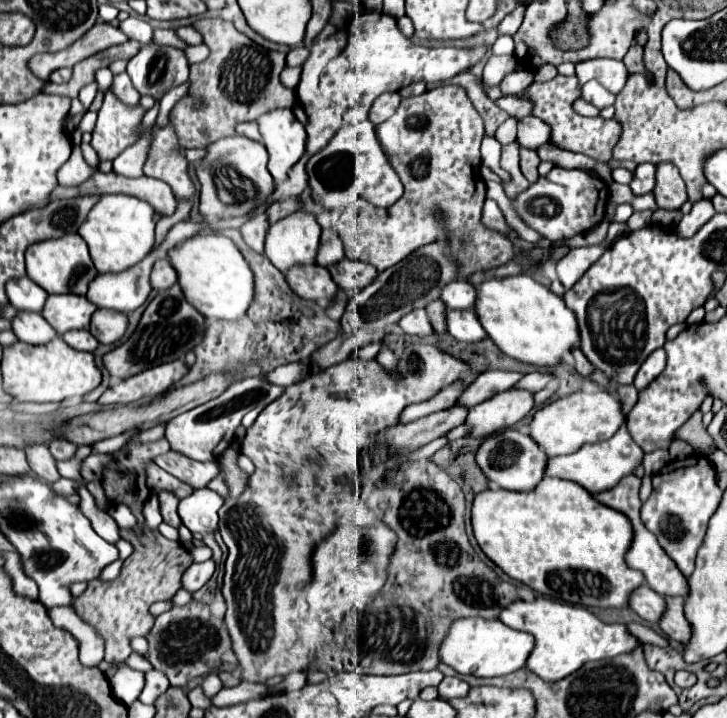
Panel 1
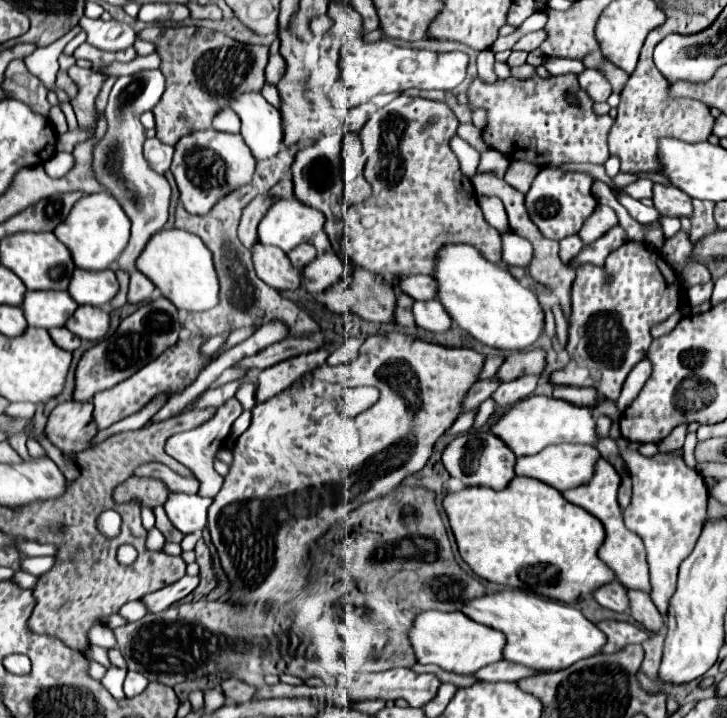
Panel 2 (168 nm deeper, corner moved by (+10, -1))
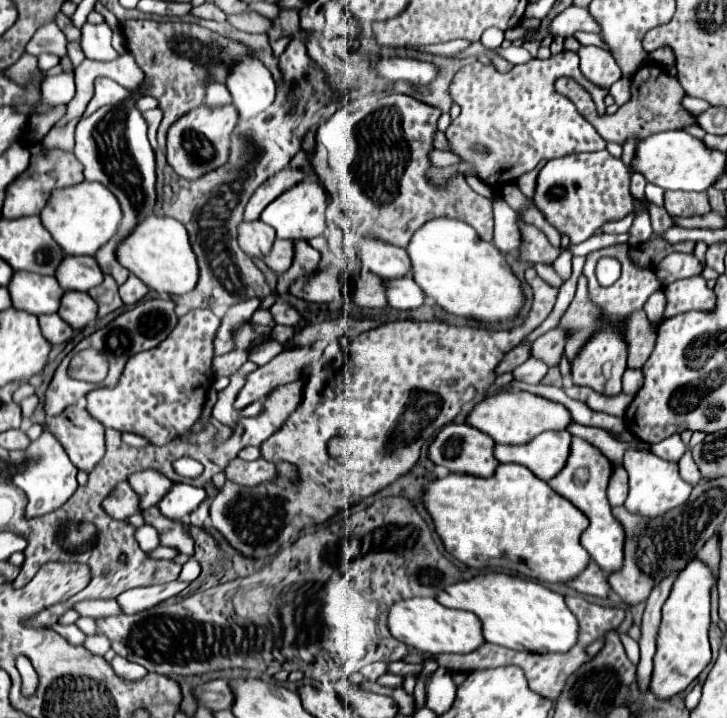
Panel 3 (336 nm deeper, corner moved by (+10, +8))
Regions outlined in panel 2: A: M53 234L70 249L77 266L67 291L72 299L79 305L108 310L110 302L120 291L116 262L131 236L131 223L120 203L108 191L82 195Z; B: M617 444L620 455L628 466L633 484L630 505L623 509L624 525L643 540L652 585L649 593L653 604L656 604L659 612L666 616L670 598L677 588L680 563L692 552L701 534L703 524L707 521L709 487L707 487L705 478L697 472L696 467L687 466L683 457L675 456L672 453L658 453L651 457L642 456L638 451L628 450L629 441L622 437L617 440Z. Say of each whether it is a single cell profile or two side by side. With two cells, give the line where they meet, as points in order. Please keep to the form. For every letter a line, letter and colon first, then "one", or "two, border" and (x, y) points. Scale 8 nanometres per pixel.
A: two, border (77, 268), (91, 271), (115, 268)
B: one

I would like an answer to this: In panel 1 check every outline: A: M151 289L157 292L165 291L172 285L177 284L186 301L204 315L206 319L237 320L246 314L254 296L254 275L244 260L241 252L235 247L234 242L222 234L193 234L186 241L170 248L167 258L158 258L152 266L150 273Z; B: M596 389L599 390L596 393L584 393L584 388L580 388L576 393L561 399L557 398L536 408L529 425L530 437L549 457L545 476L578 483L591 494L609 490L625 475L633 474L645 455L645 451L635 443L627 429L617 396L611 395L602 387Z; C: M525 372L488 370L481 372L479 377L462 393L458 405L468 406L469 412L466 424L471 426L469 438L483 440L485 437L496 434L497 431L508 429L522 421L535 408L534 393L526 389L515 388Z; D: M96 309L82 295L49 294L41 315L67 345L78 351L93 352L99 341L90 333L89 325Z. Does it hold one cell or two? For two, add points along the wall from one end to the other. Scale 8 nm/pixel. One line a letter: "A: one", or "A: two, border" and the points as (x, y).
A: two, border (168, 258), (175, 272), (177, 283)
B: two, border (624, 424), (610, 438), (604, 441), (585, 443), (568, 454), (549, 458)
C: two, border (514, 388), (501, 390), (490, 398), (478, 404), (473, 404), (469, 408)
D: two, border (88, 328), (75, 328), (60, 335)

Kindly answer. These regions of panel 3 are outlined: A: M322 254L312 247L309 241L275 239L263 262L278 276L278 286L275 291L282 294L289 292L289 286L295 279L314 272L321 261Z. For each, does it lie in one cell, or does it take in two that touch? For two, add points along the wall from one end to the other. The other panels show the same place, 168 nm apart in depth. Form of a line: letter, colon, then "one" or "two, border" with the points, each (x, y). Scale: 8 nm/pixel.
A: two, border (292, 243), (295, 245), (294, 256), (291, 259), (290, 265), (278, 278)

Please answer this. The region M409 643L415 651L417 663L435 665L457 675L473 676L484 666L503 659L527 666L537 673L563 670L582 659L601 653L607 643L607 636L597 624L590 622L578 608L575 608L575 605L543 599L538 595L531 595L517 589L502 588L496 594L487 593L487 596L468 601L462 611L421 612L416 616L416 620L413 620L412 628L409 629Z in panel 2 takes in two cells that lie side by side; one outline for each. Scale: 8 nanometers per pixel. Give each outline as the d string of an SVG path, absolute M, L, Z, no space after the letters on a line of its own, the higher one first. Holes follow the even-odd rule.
M502 588L496 594L487 593L487 596L468 601L467 604L464 604L461 612L464 612L465 616L469 616L478 624L504 633L506 639L504 659L521 666L527 666L531 670L536 670L537 673L568 668L582 659L601 653L607 643L607 636L604 632L597 624L590 622L578 608L575 608L575 605L543 599L538 595L531 595L517 589Z
M427 610L413 620L412 628L409 629L409 643L415 651L417 663L435 665L457 675L473 676L484 666L504 659L506 639L504 633L474 622L464 612Z

